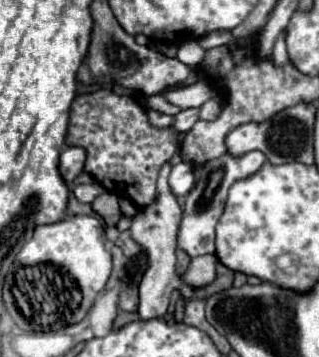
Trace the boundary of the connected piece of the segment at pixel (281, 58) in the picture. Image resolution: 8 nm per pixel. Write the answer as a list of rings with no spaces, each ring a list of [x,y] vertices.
[[[281,30],[281,34],[277,36],[277,40],[275,40],[275,46],[273,46],[273,60],[275,60],[275,64],[279,64],[279,66],[283,66],[283,64],[287,64],[287,48],[285,48],[285,36],[287,36],[287,32],[285,30]]]

